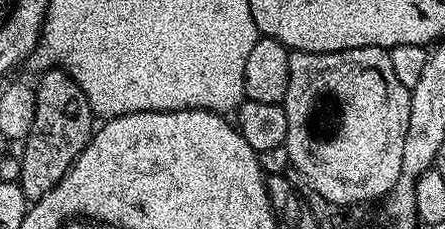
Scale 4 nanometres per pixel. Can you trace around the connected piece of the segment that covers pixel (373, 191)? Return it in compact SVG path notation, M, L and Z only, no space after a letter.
M352 47L348 51L291 51L289 61L289 85L287 97L283 103L285 113L291 122L289 146L286 148L291 163L307 178L306 182L321 197L325 197L334 203L355 205L351 203L367 203L370 199L382 200L390 195L391 190L397 185L403 170L401 161L405 157L405 137L409 129L409 105L411 104L411 92L405 85L401 85L397 73L393 73L393 61L390 54L382 47Z

